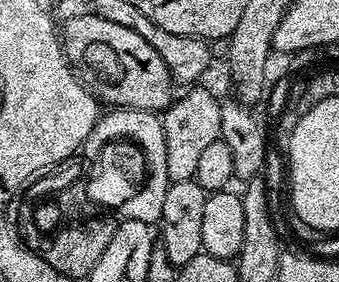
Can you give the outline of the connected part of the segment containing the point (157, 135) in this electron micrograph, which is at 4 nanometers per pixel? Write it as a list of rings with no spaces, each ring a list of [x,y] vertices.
[[[116,108],[104,111],[87,139],[88,145],[107,140],[108,138],[134,137],[147,147],[147,160],[150,160],[150,180],[147,181],[147,188],[141,193],[137,202],[126,204],[117,209],[118,215],[125,220],[133,222],[145,222],[155,226],[162,220],[161,206],[165,206],[165,194],[167,193],[167,171],[165,170],[165,130],[162,119],[154,112],[137,110],[136,108]]]

